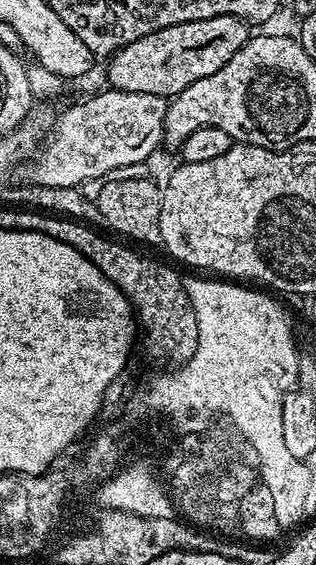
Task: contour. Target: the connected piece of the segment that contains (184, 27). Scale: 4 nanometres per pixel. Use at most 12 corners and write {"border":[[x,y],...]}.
{"border":[[237,16],[166,26],[113,52],[117,92],[171,98],[248,39]]}

